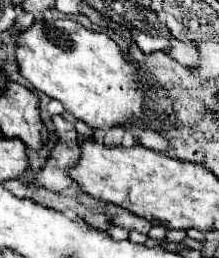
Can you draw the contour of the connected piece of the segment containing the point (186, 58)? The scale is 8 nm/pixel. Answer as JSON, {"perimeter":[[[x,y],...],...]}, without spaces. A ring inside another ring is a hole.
{"perimeter":[[[170,37],[170,49],[166,51],[166,55],[170,55],[180,65],[196,65],[196,61],[198,61],[196,47],[192,43],[182,43],[174,37]]]}

